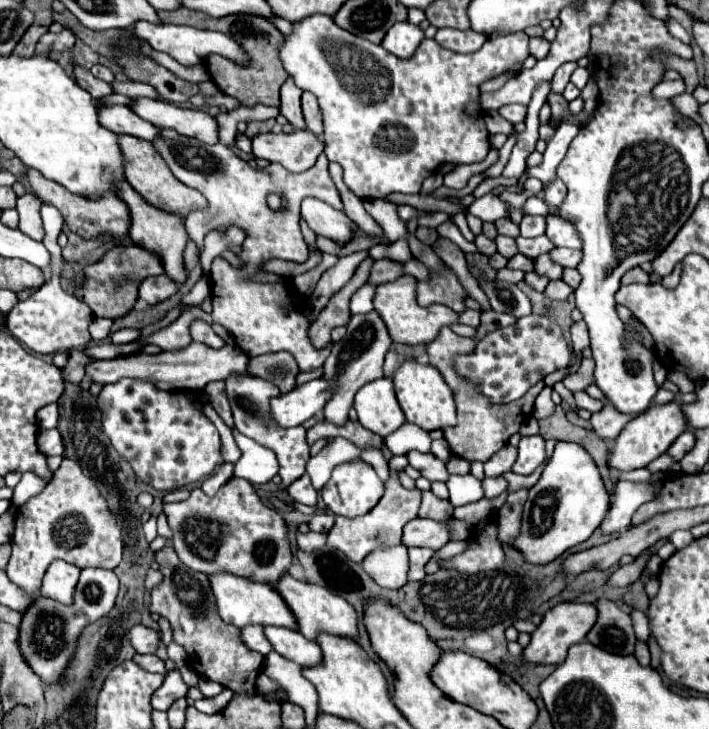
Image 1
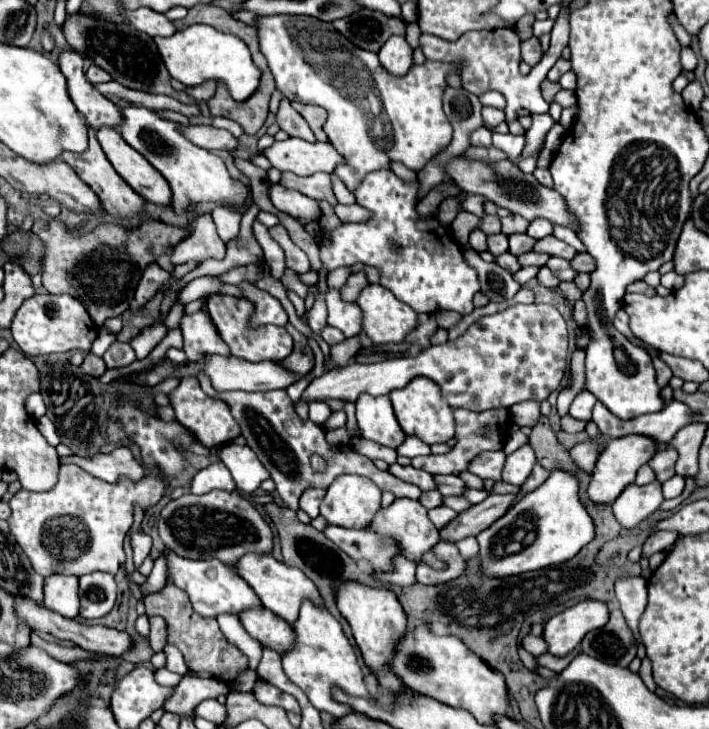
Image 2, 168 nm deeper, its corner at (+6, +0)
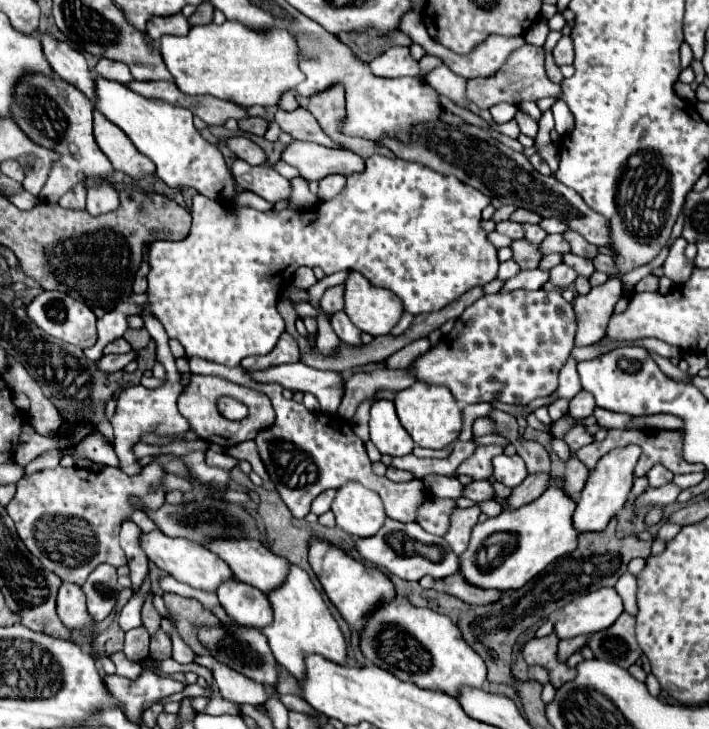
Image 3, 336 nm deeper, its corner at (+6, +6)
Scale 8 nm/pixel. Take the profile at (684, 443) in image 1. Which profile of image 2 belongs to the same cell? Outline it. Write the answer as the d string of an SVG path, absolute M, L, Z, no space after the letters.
M665 449L653 455L649 461L649 467L653 469L655 477L659 483L665 483L675 475L675 461L677 461L677 451L675 449Z

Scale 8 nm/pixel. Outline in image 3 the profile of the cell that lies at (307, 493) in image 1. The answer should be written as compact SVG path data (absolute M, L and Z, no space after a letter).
M327 489L327 491L319 493L319 495L313 499L313 503L311 503L311 513L323 515L325 511L329 511L333 497L335 497L335 489Z

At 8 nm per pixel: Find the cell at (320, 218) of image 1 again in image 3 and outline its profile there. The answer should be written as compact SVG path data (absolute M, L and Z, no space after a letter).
M237 159L231 167L235 181L247 189L257 193L259 197L263 197L269 203L277 203L277 201L289 201L293 187L289 183L289 179L281 177L271 165L259 165L253 167L241 159Z

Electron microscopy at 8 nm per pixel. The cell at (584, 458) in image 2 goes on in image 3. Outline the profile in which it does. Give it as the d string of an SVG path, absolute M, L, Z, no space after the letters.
M571 455L569 461L565 461L565 479L567 479L565 491L569 491L571 497L581 493L585 481L587 481L587 475L589 475L589 469L585 467L585 463L579 461L575 455Z

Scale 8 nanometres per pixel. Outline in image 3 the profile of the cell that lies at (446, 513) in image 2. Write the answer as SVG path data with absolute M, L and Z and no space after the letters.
M477 505L467 507L467 509L461 509L461 507L453 509L453 513L451 513L451 525L449 525L449 531L443 535L443 539L449 543L449 547L453 549L455 555L461 555L467 549L471 529L477 523L479 513L481 511L479 511Z

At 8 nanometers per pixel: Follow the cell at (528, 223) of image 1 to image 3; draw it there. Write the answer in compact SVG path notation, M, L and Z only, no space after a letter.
M543 219L539 223L539 227L545 231L545 233L563 233L567 231L567 225L563 225L563 221L557 221L557 219Z

